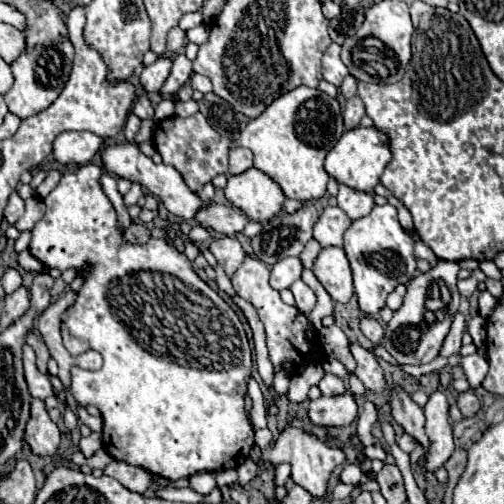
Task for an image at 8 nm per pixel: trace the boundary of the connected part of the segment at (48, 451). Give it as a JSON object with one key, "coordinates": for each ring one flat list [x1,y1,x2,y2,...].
{"coordinates":[[32,399,30,421,26,425,26,443,32,453,40,457,50,457,60,447,60,429,50,421,48,411,40,399]]}

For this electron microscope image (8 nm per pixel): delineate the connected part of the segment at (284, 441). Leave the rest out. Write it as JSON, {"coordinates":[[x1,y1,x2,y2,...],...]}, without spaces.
{"coordinates":[[292,421,284,433,276,439,276,443,272,445,270,451,266,451,266,457,272,465,278,463,290,463,292,465,292,481,300,487,304,487,314,499,326,499,328,497,328,479,330,473,334,471,334,467,338,463,344,461,344,453,340,449,328,449,328,445,324,445,322,441,318,441,312,435,304,433,304,427,300,421]]}

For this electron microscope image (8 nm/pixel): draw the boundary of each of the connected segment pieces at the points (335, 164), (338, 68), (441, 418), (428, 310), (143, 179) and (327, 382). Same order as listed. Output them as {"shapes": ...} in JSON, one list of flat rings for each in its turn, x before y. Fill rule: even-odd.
{"shapes":[[[356,127,354,131,346,131,338,143,330,149,326,155,324,169,330,177,334,177,338,183,344,183,356,191,364,193,374,193,374,187,380,181,380,175,388,161,392,159,390,147,388,147,388,137,382,135,376,127]],[[330,43,330,47,324,51,324,57,322,57,322,75,324,75,324,79,328,83,332,83,336,87,348,75,346,65,340,61,340,45,338,43]],[[434,391,424,407,426,415,426,435,430,439,430,449,426,455,426,471,436,471,442,467,452,451,454,451,454,441,452,441,452,425,448,423,448,399,442,391]],[[438,261,428,273,420,273,408,283,408,293,402,307,394,313,392,321,384,329,382,345,398,363,424,365,438,357,442,341,450,329,450,323,458,311,460,293,456,287,456,275,460,267,454,261],[426,313,426,321,424,321]],[[116,143,116,145,106,145,102,151,100,151,100,157,102,157,102,167,114,175,114,177,124,177,124,179,130,179,130,181,138,181,142,187,146,187,152,195,160,197,160,201,166,205,166,209,186,221,194,219,196,211,200,207,206,207,206,203,194,195,186,183,182,183,182,175,178,175,178,171,174,171,174,167,166,167,164,163,162,165,156,165,150,157,146,157,138,145,134,143]],[[324,375,324,379,318,383,318,387,320,387,322,395,328,395,328,397,332,397,332,395,344,395,346,393,346,387,344,387,342,379,338,379,334,375]]]}

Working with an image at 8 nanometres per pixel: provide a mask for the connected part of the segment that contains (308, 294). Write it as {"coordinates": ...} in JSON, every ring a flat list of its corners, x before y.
{"coordinates":[[302,279,294,281,292,287,290,287,290,291,292,291,294,299,296,299,296,307,298,307,302,313,310,313,310,311,314,309,314,303,316,303,314,291,310,291,310,287,308,287]]}

